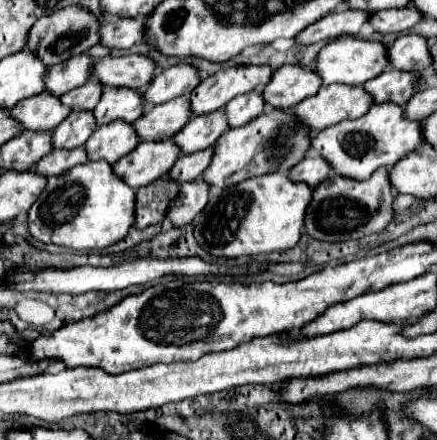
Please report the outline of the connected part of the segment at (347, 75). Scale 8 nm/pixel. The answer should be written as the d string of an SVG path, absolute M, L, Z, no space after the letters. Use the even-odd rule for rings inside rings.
M339 37L331 43L327 43L315 61L313 71L321 77L323 85L331 83L343 83L343 85L363 85L369 79L381 75L381 71L389 67L389 59L385 55L385 45L379 41L365 41L365 39L353 39L353 37Z

